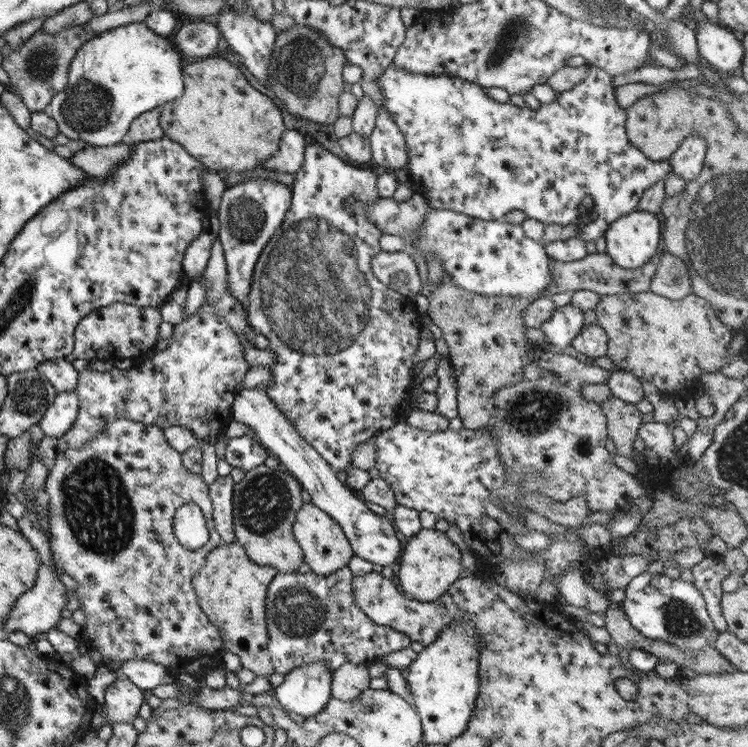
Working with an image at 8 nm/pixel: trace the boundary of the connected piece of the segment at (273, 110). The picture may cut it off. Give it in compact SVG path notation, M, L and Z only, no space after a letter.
M219 56L206 57L195 63L184 64L181 78L184 86L181 96L159 106L158 123L165 137L175 140L189 156L199 160L205 168L211 168L220 174L249 171L273 156L281 134L286 131L280 108L269 97L253 90L235 65Z

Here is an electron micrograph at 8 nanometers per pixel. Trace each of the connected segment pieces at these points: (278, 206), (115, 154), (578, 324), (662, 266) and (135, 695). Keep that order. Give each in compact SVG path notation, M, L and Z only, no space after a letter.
M249 178L224 190L217 208L217 237L226 263L227 289L239 301L241 309L247 312L247 293L251 274L263 247L284 220L291 198L291 187L269 178Z
M121 141L111 146L85 145L80 150L71 152L71 156L67 159L88 175L103 178L117 164L125 162L129 156L131 156L131 145Z
M570 302L561 308L556 308L551 313L551 317L547 317L547 320L539 326L545 337L543 348L561 352L562 349L570 346L571 340L585 326L582 312Z
M669 252L661 254L654 276L650 278L648 290L671 300L689 295L692 287L684 263Z
M127 678L107 686L102 714L104 724L111 727L115 723L129 723L138 716L138 710L144 704L143 692Z

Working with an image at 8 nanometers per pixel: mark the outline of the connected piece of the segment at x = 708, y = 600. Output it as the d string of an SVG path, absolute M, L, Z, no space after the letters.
M713 555L705 556L691 568L692 584L697 588L705 602L707 614L717 633L726 630L726 622L720 611L721 580L729 574L721 558Z

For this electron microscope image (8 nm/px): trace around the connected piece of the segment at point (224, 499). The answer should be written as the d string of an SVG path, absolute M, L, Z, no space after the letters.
M217 476L208 485L208 496L212 504L212 519L214 529L221 537L221 542L230 543L234 541L234 530L232 523L233 514L233 480L231 476Z

